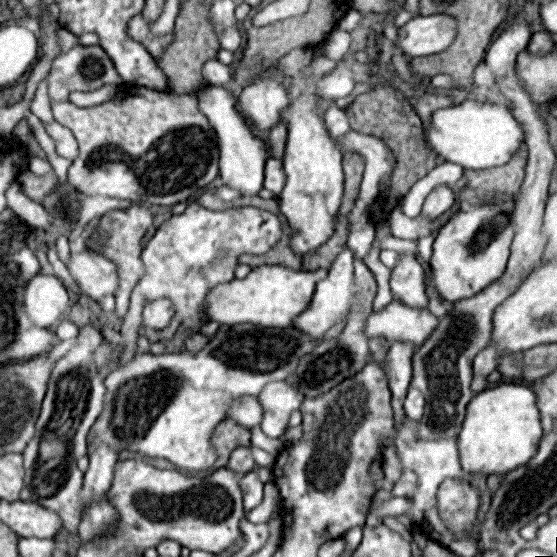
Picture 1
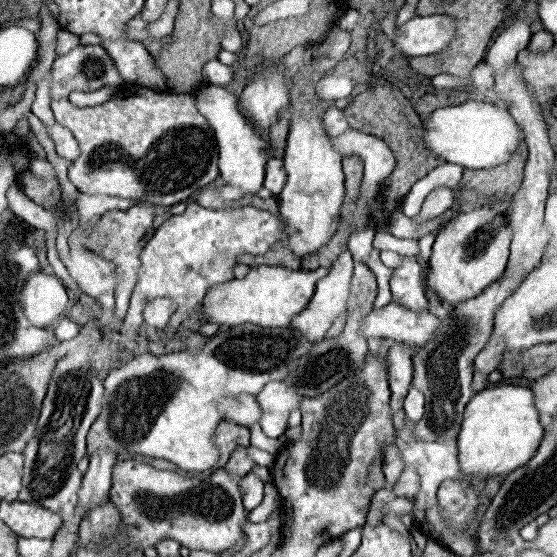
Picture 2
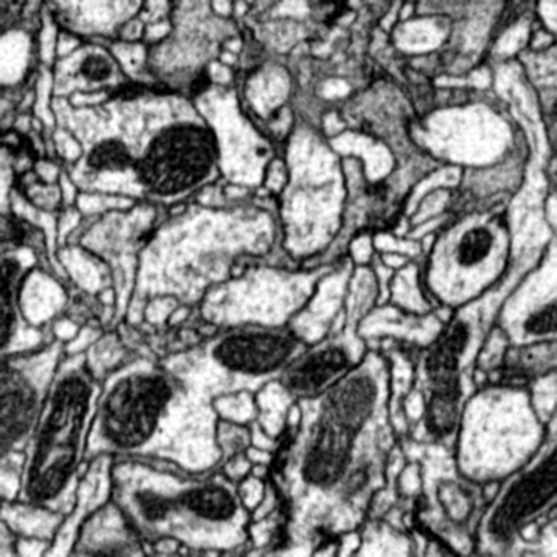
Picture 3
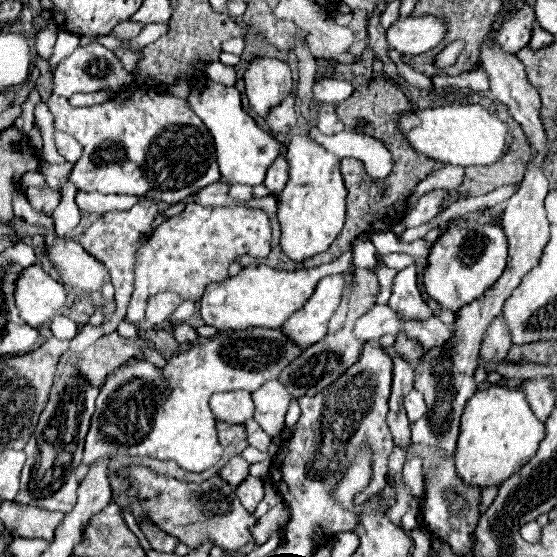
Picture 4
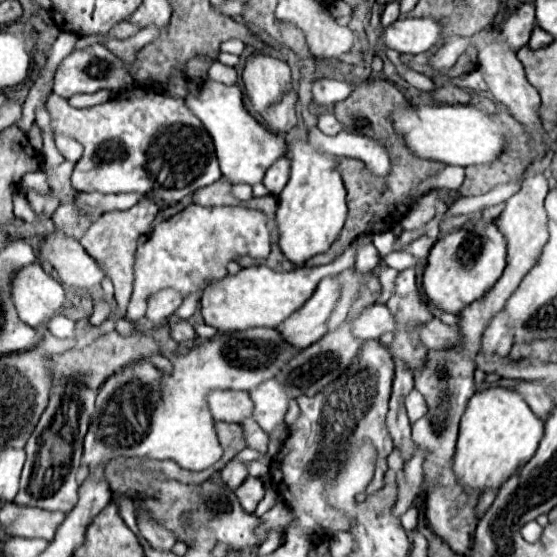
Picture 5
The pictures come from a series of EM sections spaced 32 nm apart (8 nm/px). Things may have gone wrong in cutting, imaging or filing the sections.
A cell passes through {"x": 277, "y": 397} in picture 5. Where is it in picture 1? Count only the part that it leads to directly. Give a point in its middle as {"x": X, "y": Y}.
{"x": 280, "y": 400}

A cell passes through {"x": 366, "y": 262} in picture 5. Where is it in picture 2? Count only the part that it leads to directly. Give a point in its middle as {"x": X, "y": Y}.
{"x": 360, "y": 244}

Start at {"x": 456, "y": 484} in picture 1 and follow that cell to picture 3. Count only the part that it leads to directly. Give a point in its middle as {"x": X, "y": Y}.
{"x": 459, "y": 505}

